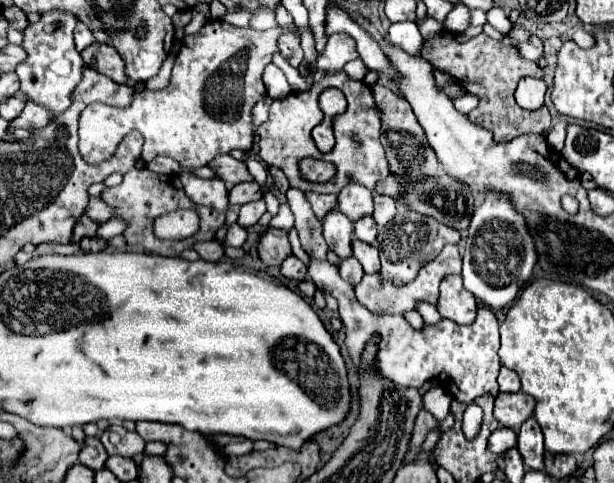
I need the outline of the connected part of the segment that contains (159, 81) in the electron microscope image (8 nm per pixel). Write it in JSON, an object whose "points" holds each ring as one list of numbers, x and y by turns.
{"points":[[169,54,167,60,163,62,161,70,157,76,153,76,149,82,147,82,147,88,151,90,159,90,159,88,165,88,169,84,169,76,171,76,171,68,173,68,173,62,175,62,175,54]]}

